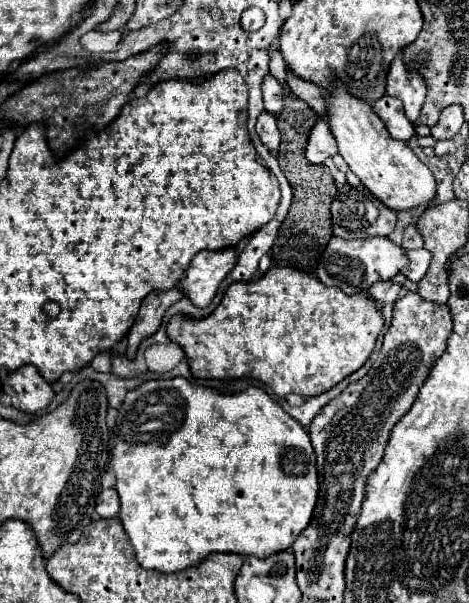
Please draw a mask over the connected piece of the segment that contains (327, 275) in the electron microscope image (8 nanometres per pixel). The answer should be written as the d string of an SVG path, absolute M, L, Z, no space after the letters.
M331 236L323 250L323 260L319 260L317 278L325 286L341 288L345 294L359 294L367 292L369 286L379 280L391 280L403 266L407 266L407 260L407 250L391 242L387 236L367 236L355 240Z

